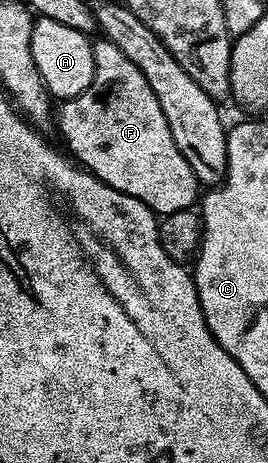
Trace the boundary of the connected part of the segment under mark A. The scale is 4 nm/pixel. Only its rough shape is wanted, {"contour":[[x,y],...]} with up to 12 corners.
{"contour":[[53,19],[33,23],[31,53],[52,98],[92,88],[92,40]]}

